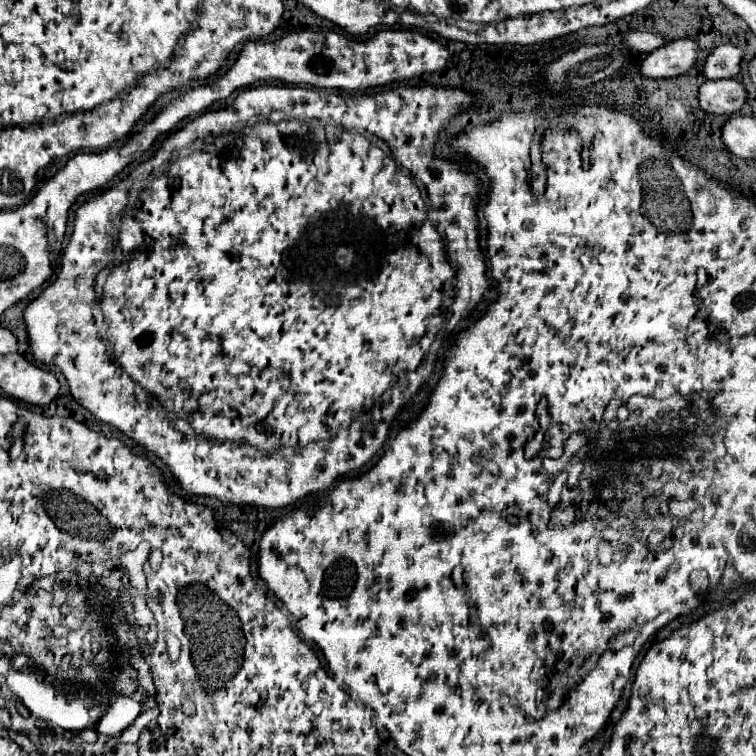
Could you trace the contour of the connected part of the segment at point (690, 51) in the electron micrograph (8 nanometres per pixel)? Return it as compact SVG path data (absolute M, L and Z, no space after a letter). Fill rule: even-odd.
M674 40L666 46L646 54L640 62L640 74L644 78L672 78L686 74L696 60L698 44L692 40Z

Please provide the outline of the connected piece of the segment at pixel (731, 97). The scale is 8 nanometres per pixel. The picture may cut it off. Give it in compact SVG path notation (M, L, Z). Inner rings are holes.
M706 80L698 92L700 108L710 114L730 116L742 108L744 100L744 86L736 80Z

